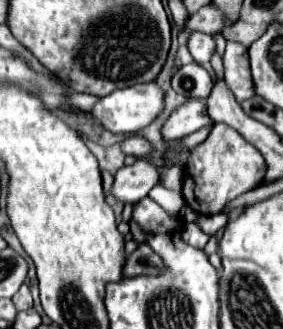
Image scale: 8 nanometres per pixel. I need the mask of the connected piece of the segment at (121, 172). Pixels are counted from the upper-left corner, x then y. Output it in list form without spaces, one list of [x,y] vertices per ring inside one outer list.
[[[138,159],[130,167],[118,169],[110,195],[122,203],[138,203],[158,183],[158,171],[146,159]]]

